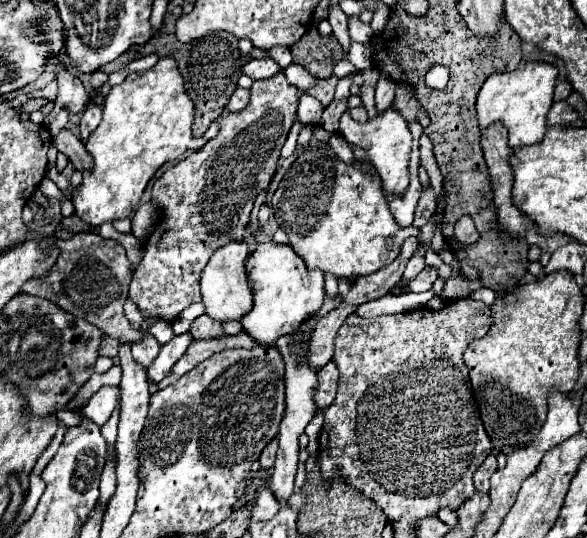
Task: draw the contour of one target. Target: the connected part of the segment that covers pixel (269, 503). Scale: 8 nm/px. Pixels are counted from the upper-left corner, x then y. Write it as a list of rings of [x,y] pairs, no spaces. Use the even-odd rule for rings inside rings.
[[[264,488],[256,498],[256,508],[252,512],[252,520],[256,520],[256,522],[272,520],[272,516],[276,516],[278,510],[280,510],[280,504],[276,504],[274,494],[270,492],[270,488]]]

